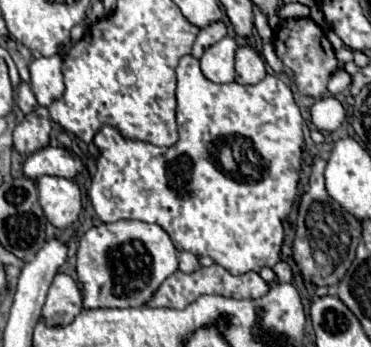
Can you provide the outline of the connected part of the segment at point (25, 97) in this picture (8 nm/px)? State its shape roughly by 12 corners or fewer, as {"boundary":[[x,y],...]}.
{"boundary":[[20,80],[18,108],[22,114],[38,108],[28,82]]}

